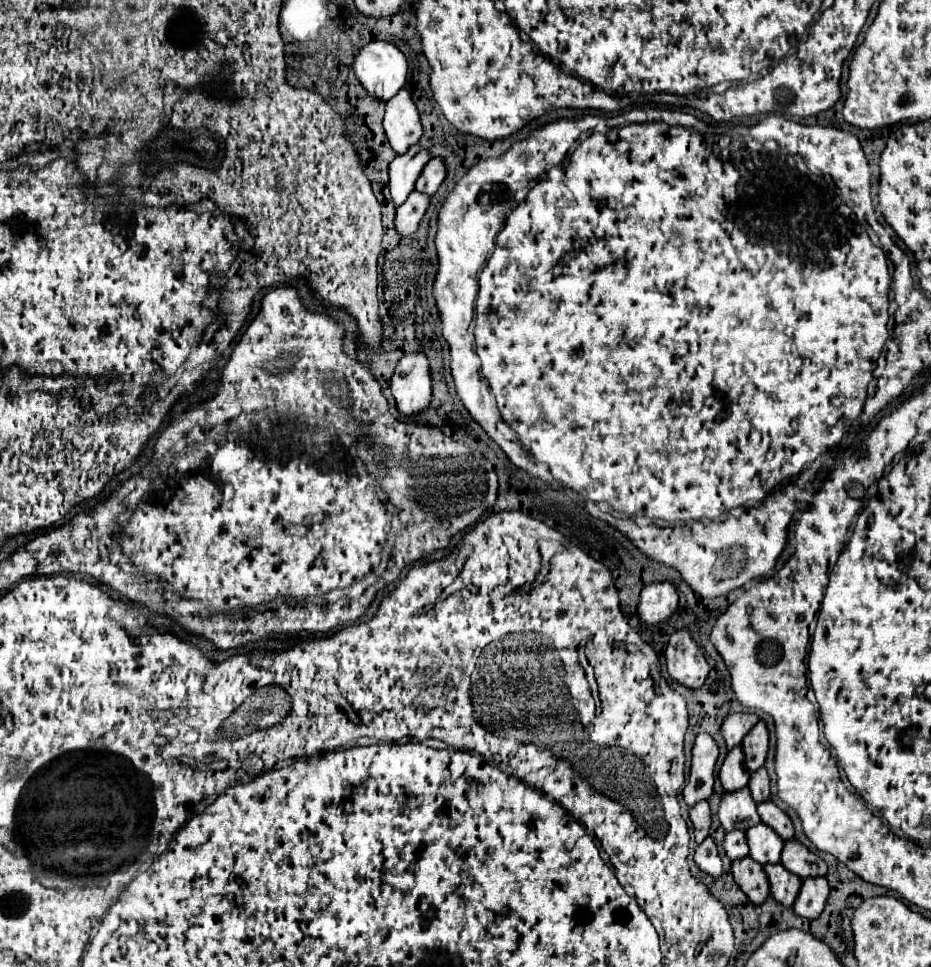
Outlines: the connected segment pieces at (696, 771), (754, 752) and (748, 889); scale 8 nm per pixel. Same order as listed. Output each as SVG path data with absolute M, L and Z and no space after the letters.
M707 733L697 735L691 751L689 779L683 789L683 801L689 807L693 807L697 801L711 797L715 761L717 761L717 743L713 741L713 737Z
M763 719L757 723L757 727L753 727L753 731L749 731L749 735L745 735L745 743L741 745L745 753L745 767L749 771L757 771L757 767L763 767L769 749L769 735Z
M751 857L737 859L731 863L731 873L735 877L735 883L741 887L741 891L755 903L761 905L769 895L769 881L761 867L761 863L755 863Z

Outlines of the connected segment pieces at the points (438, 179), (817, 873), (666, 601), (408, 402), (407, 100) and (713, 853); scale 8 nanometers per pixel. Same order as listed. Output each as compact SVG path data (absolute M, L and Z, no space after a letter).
M433 157L427 163L427 167L423 169L423 173L419 175L415 189L421 191L421 193L427 193L427 195L433 195L441 187L441 183L443 183L445 177L447 177L445 161L441 157Z
M787 839L783 845L783 853L781 853L781 863L785 869L789 869L791 873L799 875L801 879L807 877L821 877L827 875L827 865L821 857L813 855L803 843L799 843L797 839Z
M669 581L649 583L641 591L639 619L647 625L667 621L677 611L677 591Z
M425 353L403 355L391 377L391 391L403 415L417 415L431 401L429 361Z
M401 89L385 103L385 131L391 147L399 155L419 143L423 127L419 121L419 111L407 89Z
M707 837L701 845L697 845L695 849L695 863L701 871L713 875L713 877L721 877L723 873L723 867L721 867L721 857L719 857L719 851L717 851L717 845L711 837Z

